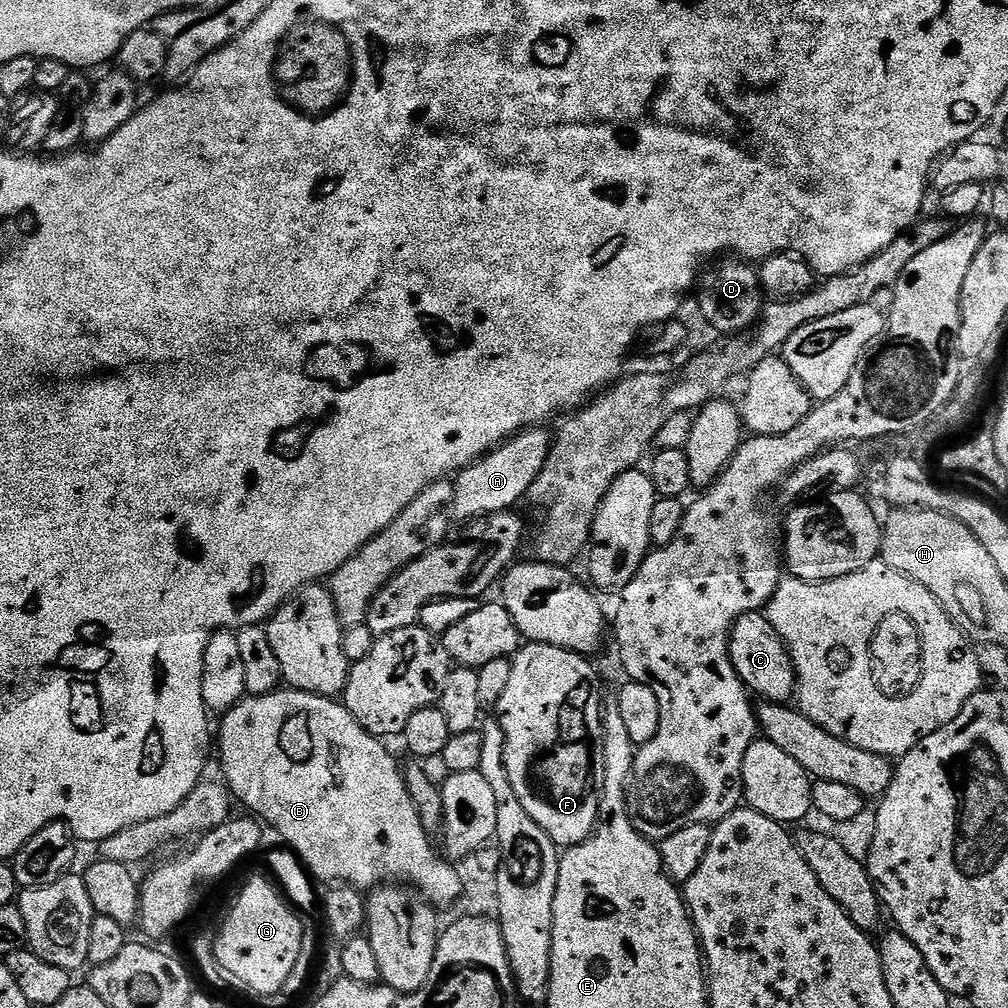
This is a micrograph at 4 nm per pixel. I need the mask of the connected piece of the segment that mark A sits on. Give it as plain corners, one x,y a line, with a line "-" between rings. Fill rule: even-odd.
533,426
516,433
511,440
487,452
485,456
461,468
454,480
454,502
451,511
455,519
472,520
475,516
487,518
507,513
519,500
528,495
530,486
542,474
548,452
552,449
553,437
548,436
547,427

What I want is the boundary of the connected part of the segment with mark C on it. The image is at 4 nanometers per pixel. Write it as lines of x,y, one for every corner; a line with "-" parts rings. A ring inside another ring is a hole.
763,611
742,614
742,618
738,618
734,622
734,626
728,634
728,653
738,678
753,697
759,698
761,696
759,699
769,704
788,704
795,697
796,671
794,670
794,662
790,658
788,647
778,634
778,630
774,630
774,626
770,626
768,617

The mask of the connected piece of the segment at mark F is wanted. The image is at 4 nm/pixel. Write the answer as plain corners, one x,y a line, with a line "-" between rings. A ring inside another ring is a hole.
525,643
515,656
511,657
512,669
510,670
510,683
506,686
502,698
495,706
494,712
502,726
502,734
506,736
506,774
510,774
510,786
514,786
514,794
518,794
518,802
526,809
526,814
546,830
546,834
561,849
567,850
573,844
580,844
584,840
589,840
596,830
600,818
600,793
602,791
602,695
600,696
600,676
596,673
596,668
591,663
589,657
580,656
577,652
571,652
558,646
549,644

